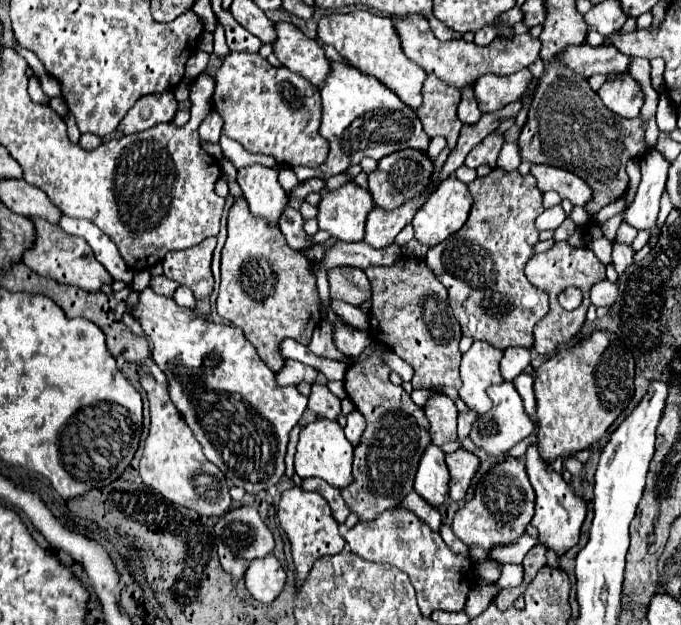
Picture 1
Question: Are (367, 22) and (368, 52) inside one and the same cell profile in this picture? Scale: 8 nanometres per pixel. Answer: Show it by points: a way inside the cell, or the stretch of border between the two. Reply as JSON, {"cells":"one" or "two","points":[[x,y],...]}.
{"cells":"one","points":[[362,48]]}

